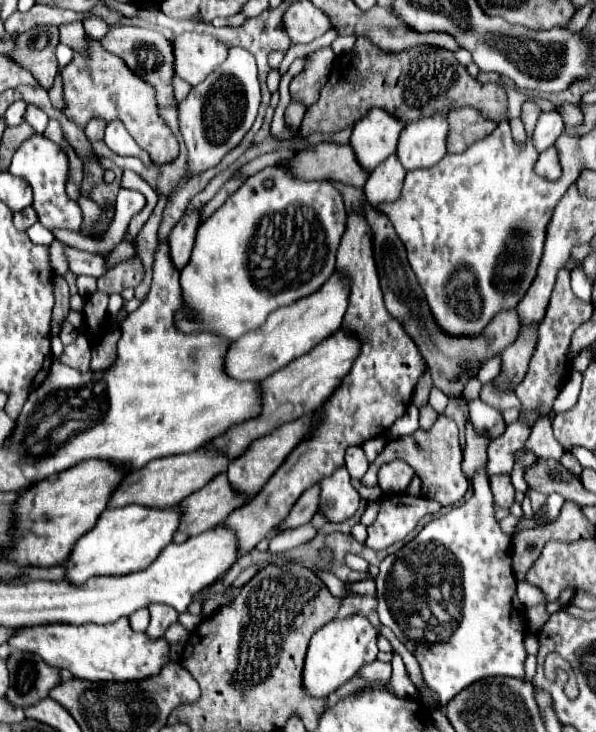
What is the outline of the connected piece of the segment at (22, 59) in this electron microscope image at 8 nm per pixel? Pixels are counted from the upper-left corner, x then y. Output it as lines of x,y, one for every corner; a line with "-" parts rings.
54,25
34,27
16,39
14,61
30,69
30,73
34,73
36,81
44,89
52,87
54,77
58,73
58,61
54,53
58,43
60,43
60,31

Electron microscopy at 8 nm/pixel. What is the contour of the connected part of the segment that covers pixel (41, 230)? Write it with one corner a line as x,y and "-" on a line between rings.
39,222
35,223
30,229
27,230
30,240
35,244
47,245
55,239
51,231
43,227

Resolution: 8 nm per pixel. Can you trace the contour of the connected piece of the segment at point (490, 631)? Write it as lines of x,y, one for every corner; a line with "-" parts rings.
486,465
478,467
474,477
472,477
472,497
468,501
464,501
458,507
452,507
448,513
432,519
410,543
406,543
398,553
388,555
382,563
380,563
380,573
376,577
376,599
378,599
378,619
382,625
390,627
392,633
406,645
406,649
418,659
422,673
424,673
424,681
426,685
436,691
440,695
442,705
446,705
454,695
458,695
462,689
466,689
468,685
472,685
478,679
484,677
516,677
516,679
524,679
526,681
526,673
524,673
524,661
526,661
526,649
524,649
524,637
526,637
526,609
522,603
518,603
516,599
516,579
512,573
512,539
508,535
502,533
496,517
494,517
494,499
492,499
492,491
490,491
490,483
488,483
488,473
486,473

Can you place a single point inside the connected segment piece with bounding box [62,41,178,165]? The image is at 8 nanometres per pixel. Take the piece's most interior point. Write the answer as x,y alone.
100,85

